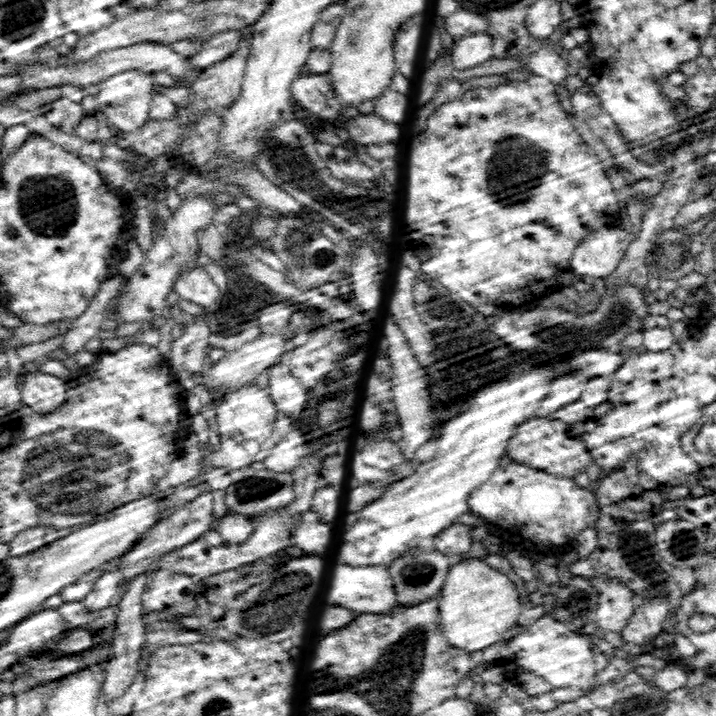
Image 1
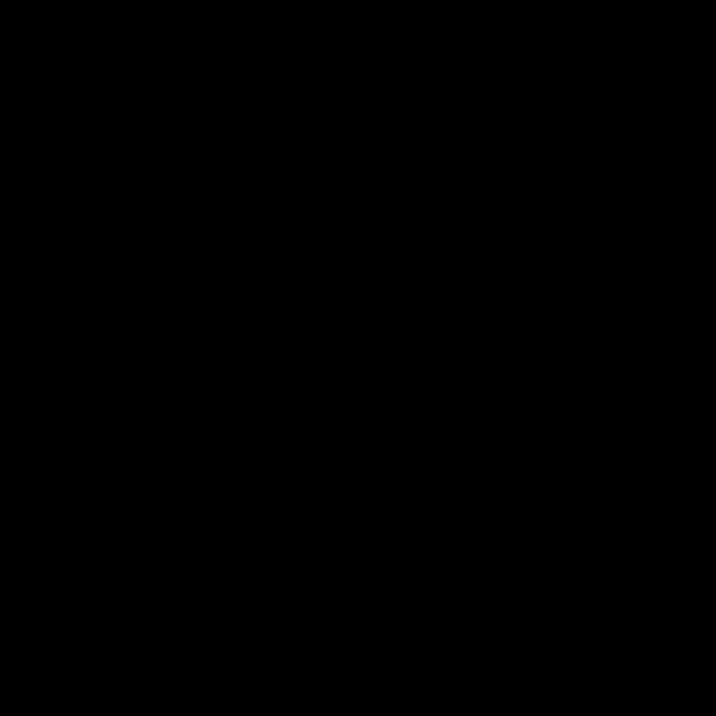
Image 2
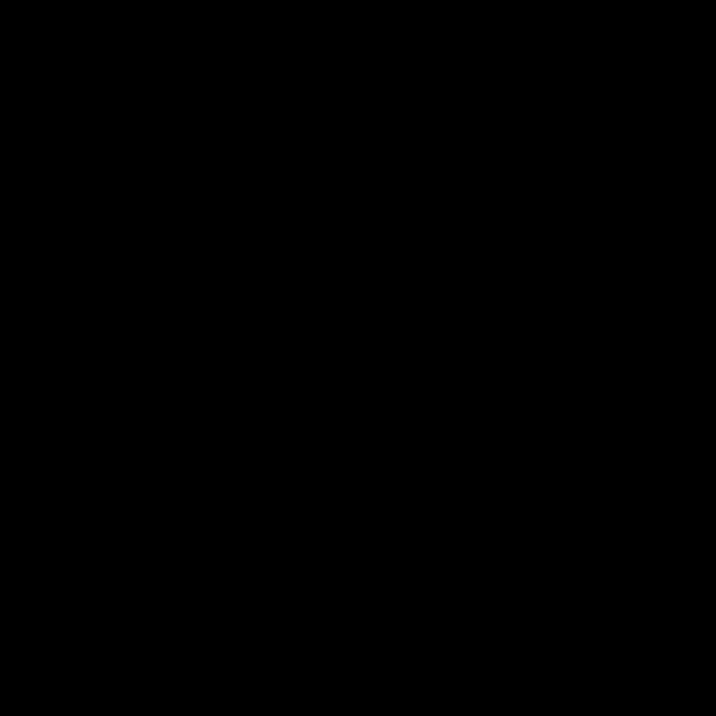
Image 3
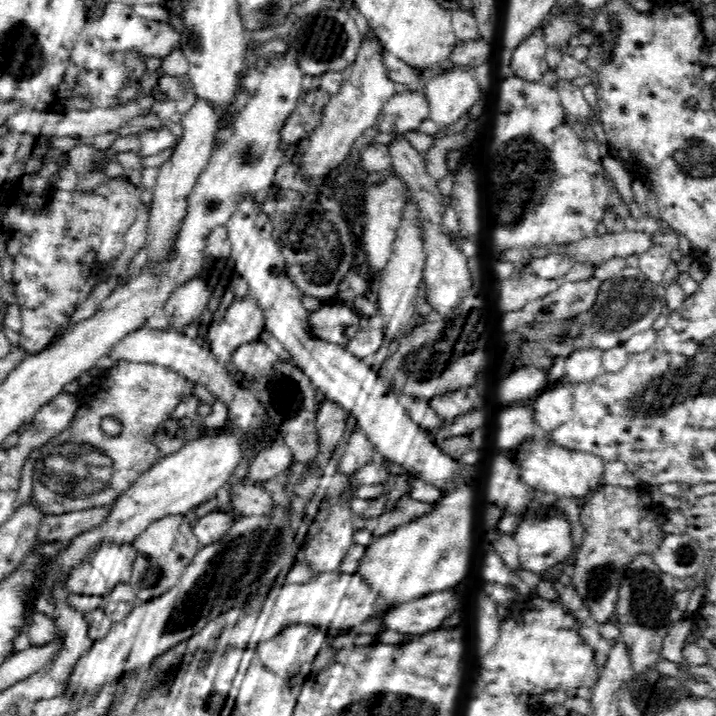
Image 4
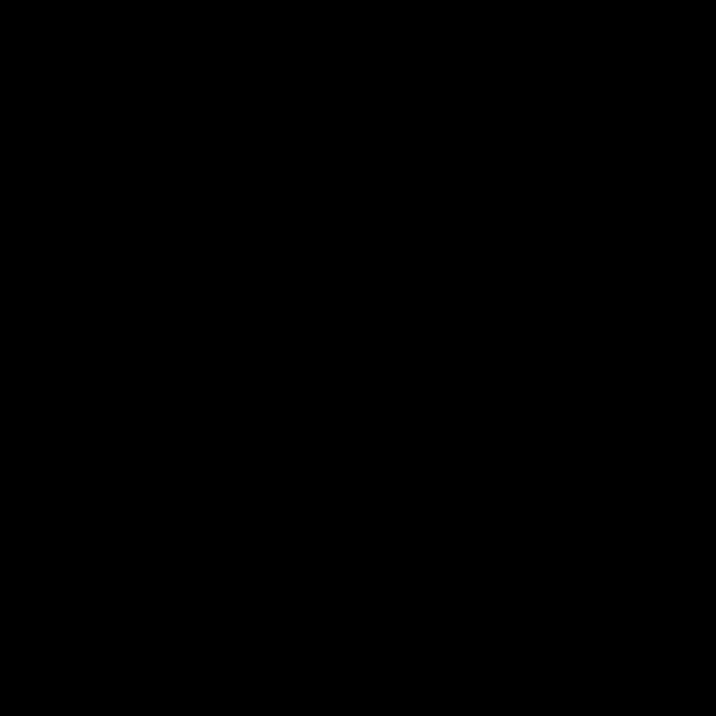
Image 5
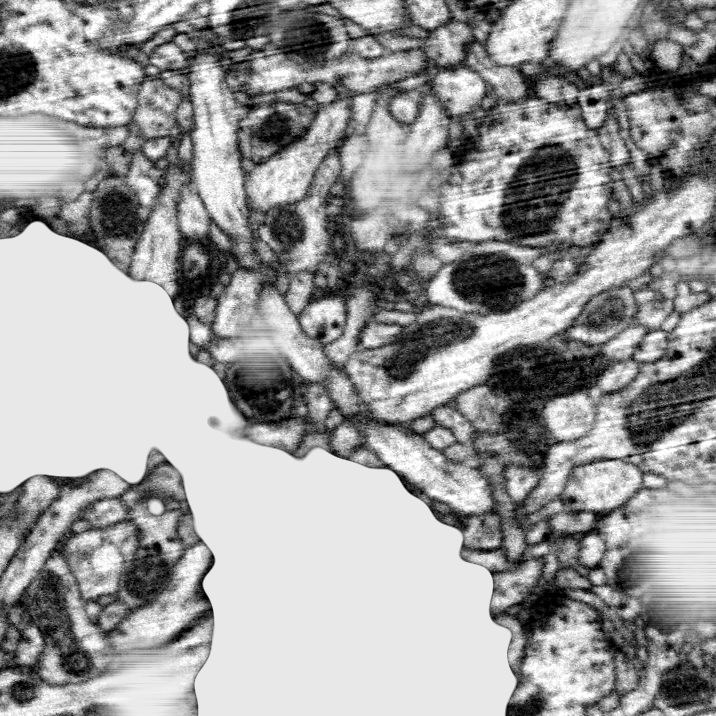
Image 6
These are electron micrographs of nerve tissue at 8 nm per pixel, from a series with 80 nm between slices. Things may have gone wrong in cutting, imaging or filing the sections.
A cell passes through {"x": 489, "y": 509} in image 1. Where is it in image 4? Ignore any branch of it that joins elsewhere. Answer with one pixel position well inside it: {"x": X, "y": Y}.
{"x": 544, "y": 532}

